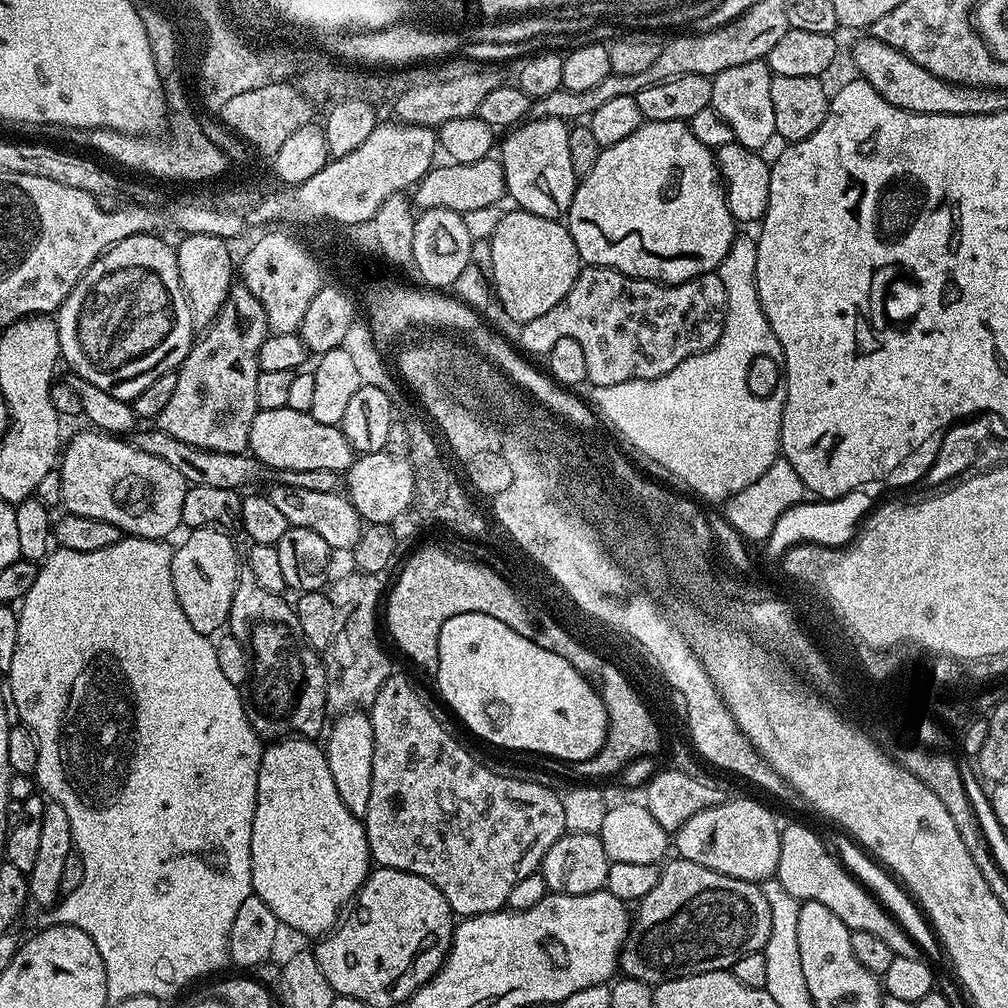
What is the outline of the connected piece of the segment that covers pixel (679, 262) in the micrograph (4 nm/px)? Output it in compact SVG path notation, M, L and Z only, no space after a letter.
M675 120L674 122L647 121L641 124L638 130L634 130L634 134L622 138L622 142L614 142L614 146L601 148L598 162L594 162L594 170L590 170L590 174L586 174L577 183L566 223L568 233L574 238L574 246L578 246L578 254L585 265L613 268L627 276L633 276L639 280L658 280L661 284L681 284L687 280L693 280L696 276L715 273L722 258L726 258L726 250L730 250L732 241L738 235L737 222L730 214L726 202L724 181L720 178L720 167L716 164L716 153L713 149L702 146L702 142L698 142L698 138L694 138L691 127L683 120Z

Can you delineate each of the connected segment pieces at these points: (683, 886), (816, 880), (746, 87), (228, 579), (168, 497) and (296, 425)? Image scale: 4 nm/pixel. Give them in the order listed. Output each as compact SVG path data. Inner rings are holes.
M672 858L661 867L658 886L654 886L654 890L650 890L650 894L646 894L646 898L635 905L628 926L628 937L620 948L618 968L624 976L653 986L678 976L723 972L731 969L738 958L763 952L770 938L771 925L770 902L766 902L760 884L718 874L706 866L698 866L698 862Z
M792 824L781 831L775 879L779 880L780 885L796 900L822 902L822 906L834 910L834 914L842 918L849 932L874 934L882 942L886 942L886 946L890 946L896 956L921 959L922 951L919 945L904 932L902 925L844 868L830 851L829 845L823 839L820 841L810 829L803 828L800 824Z
M764 60L746 62L746 66L730 66L730 70L722 70L711 77L711 108L730 126L735 143L764 150L776 136L774 126L774 106L770 106L770 82L772 71Z
M216 526L191 529L188 537L180 545L175 545L172 554L172 577L174 594L178 594L178 606L182 606L182 614L190 618L190 626L207 637L211 637L212 632L219 633L219 628L227 625L234 590L242 571L242 560L236 557L231 538L220 530Z
M99 430L80 432L72 441L65 443L58 461L58 471L62 482L63 507L71 515L98 518L102 522L110 522L118 526L121 533L129 536L141 536L151 540L162 540L171 537L171 532L181 527L182 502L186 502L189 490L188 481L178 474L170 462L162 462L162 458L154 458L154 454L146 454L146 450L138 450L135 443L123 444L121 437Z
M289 408L278 410L257 411L254 422L250 422L250 438L248 452L255 456L269 470L330 470L331 472L347 473L352 465L354 453L350 442L335 424L323 424L312 416L311 412L299 412Z

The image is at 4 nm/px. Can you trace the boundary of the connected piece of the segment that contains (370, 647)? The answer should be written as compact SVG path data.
M352 570L335 580L336 577L331 581L330 595L334 606L338 606L338 615L342 617L342 630L338 630L322 659L328 672L328 707L333 713L343 714L371 706L386 678L393 676L394 668L387 650L380 645L382 597L386 592L386 584L384 586L380 581L379 575L359 570Z

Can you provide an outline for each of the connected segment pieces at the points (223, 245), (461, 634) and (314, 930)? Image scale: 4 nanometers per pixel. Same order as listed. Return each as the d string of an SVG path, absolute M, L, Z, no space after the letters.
M214 234L185 235L179 245L175 245L178 262L178 278L182 282L182 290L186 294L186 302L190 306L192 327L196 330L208 328L220 313L234 283L234 260L229 241L218 238Z
M456 614L446 620L438 639L438 668L434 675L434 681L436 681L436 688L440 691L441 698L452 707L453 714L474 735L481 736L486 743L493 744L496 748L513 748L516 752L537 752L540 756L553 756L556 762L562 762L566 758L588 757L590 750L596 746L596 738L602 734L602 717L606 715L606 706L602 702L599 691L594 687L593 681L580 673L566 658L559 657L558 654L544 649L532 636L518 634L505 623L498 622L497 619L490 618L487 614Z
M280 738L261 751L250 862L253 893L274 910L281 925L304 936L320 938L336 927L342 913L355 901L368 878L373 859L368 852L363 819L338 798L338 786L334 786L325 749L316 743L312 738Z

